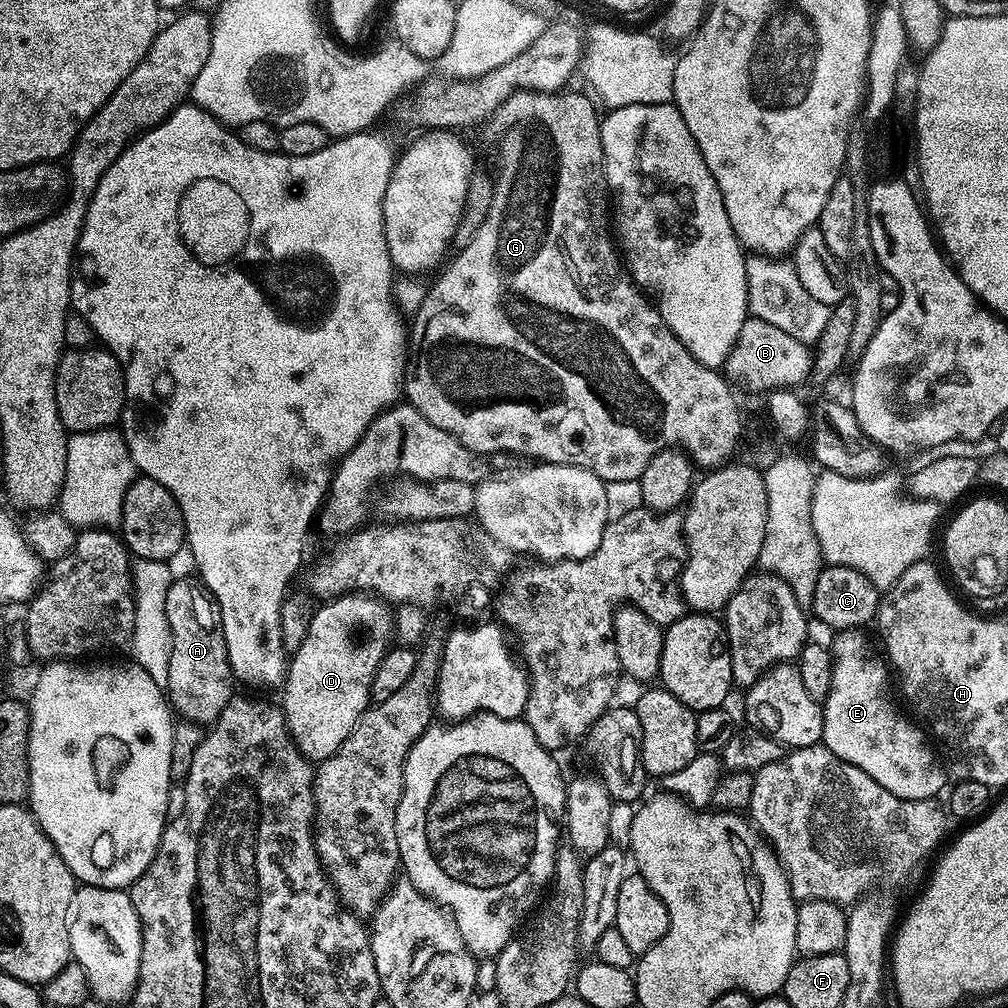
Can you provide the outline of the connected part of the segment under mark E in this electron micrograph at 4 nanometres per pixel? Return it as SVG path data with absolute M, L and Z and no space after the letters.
M848 628L845 632L836 632L830 640L834 678L830 694L822 702L822 743L838 758L850 762L850 766L858 766L858 770L870 774L878 786L886 786L886 790L898 798L930 800L939 797L939 792L945 791L945 769L938 763L937 753L926 743L925 733L907 715L900 716L899 710L888 701L889 669L879 655L872 656L864 634Z

